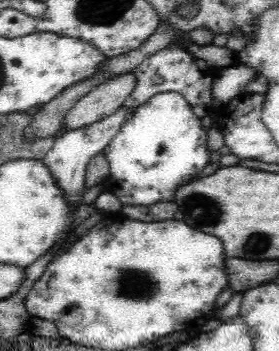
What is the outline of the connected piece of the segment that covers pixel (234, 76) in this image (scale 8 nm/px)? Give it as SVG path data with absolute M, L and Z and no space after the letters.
M242 63L232 65L228 69L218 69L218 77L212 83L212 109L214 109L214 113L222 105L228 105L238 95L242 95L244 87L250 81L258 79L260 75L262 75L260 71L256 71L252 67L246 67Z

